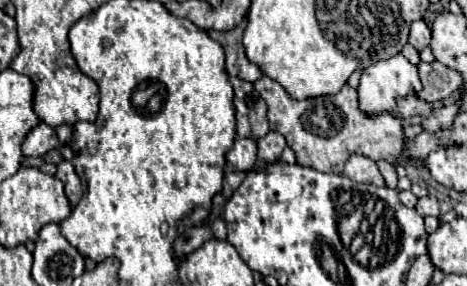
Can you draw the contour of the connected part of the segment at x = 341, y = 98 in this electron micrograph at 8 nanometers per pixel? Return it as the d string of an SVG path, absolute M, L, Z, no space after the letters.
M267 75L255 81L255 89L269 105L267 117L271 131L283 133L287 145L295 151L299 165L307 165L325 173L343 173L343 167L351 155L363 155L373 161L385 159L389 163L395 163L399 151L403 149L403 123L391 115L363 115L357 107L357 91L349 85L345 85L335 95L311 97L303 101L291 99L289 93Z

